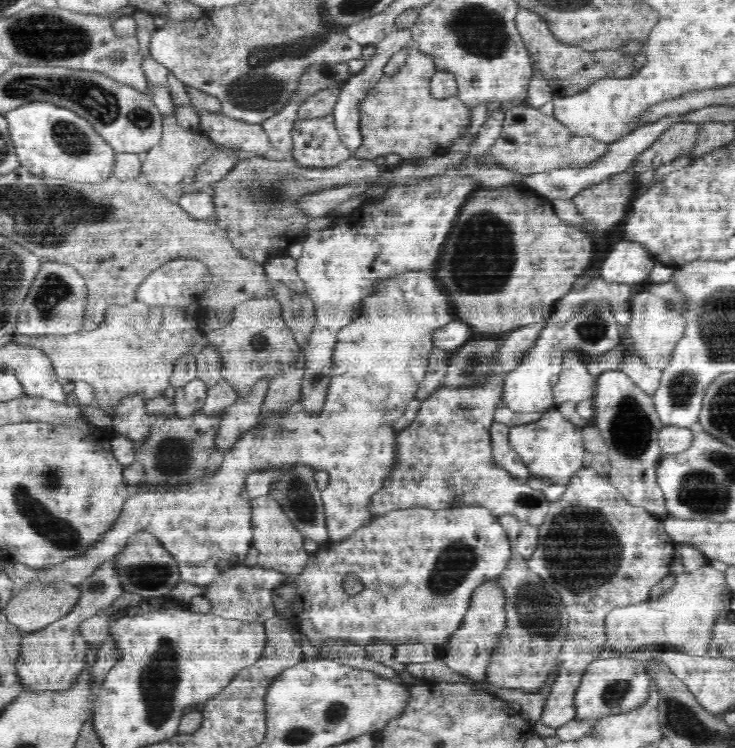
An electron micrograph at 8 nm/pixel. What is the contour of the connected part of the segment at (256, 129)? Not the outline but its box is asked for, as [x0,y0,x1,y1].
[192,106,273,154]

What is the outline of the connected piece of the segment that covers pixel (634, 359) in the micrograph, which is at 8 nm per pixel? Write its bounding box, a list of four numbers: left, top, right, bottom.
[620,353,662,397]

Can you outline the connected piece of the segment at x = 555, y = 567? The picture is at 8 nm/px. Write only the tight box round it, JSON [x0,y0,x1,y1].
[527,469,674,729]

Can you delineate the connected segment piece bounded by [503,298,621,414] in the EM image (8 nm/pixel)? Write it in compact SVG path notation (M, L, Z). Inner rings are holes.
M596 298L590 310L592 314L583 314L581 310L573 313L570 319L562 323L560 329L555 325L546 327L540 335L539 342L528 351L524 360L507 374L503 398L514 412L524 412L524 414L542 412L544 414L548 409L556 408L557 400L553 395L550 378L562 370L563 355L566 351L580 350L588 356L601 357L620 344L620 327L615 319L611 302L604 298Z

